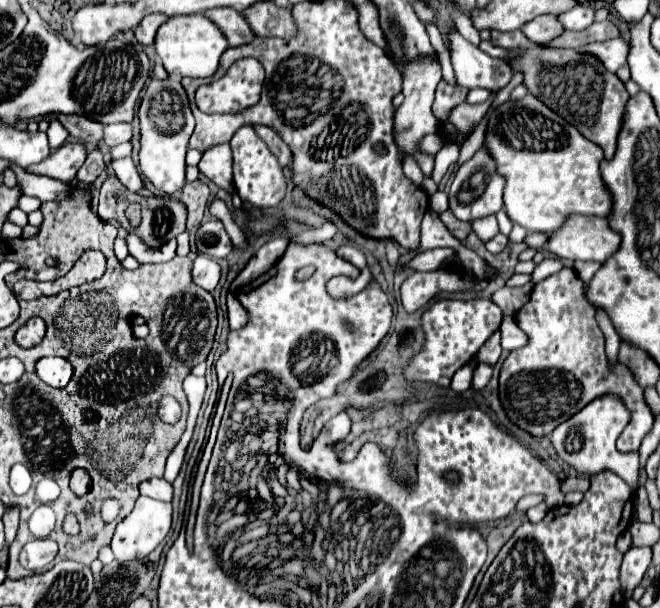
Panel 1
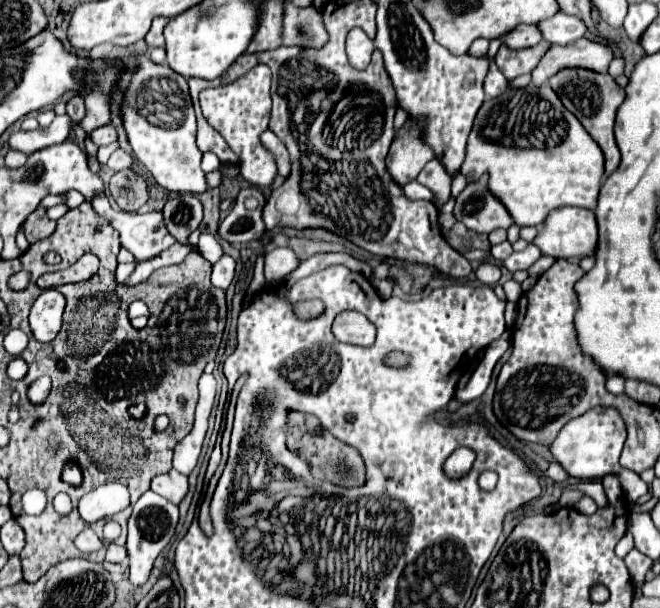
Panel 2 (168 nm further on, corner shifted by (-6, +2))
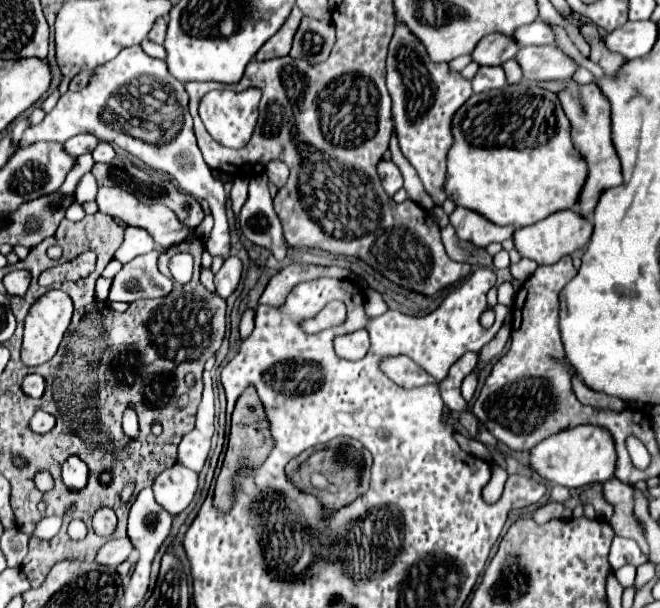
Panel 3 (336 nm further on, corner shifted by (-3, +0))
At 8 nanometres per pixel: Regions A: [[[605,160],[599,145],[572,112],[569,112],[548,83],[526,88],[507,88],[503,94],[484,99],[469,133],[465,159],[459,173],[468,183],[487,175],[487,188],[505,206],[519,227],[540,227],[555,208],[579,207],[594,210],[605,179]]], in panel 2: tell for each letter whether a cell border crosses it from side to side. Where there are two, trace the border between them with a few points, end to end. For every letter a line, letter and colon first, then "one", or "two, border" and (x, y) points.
A: one

